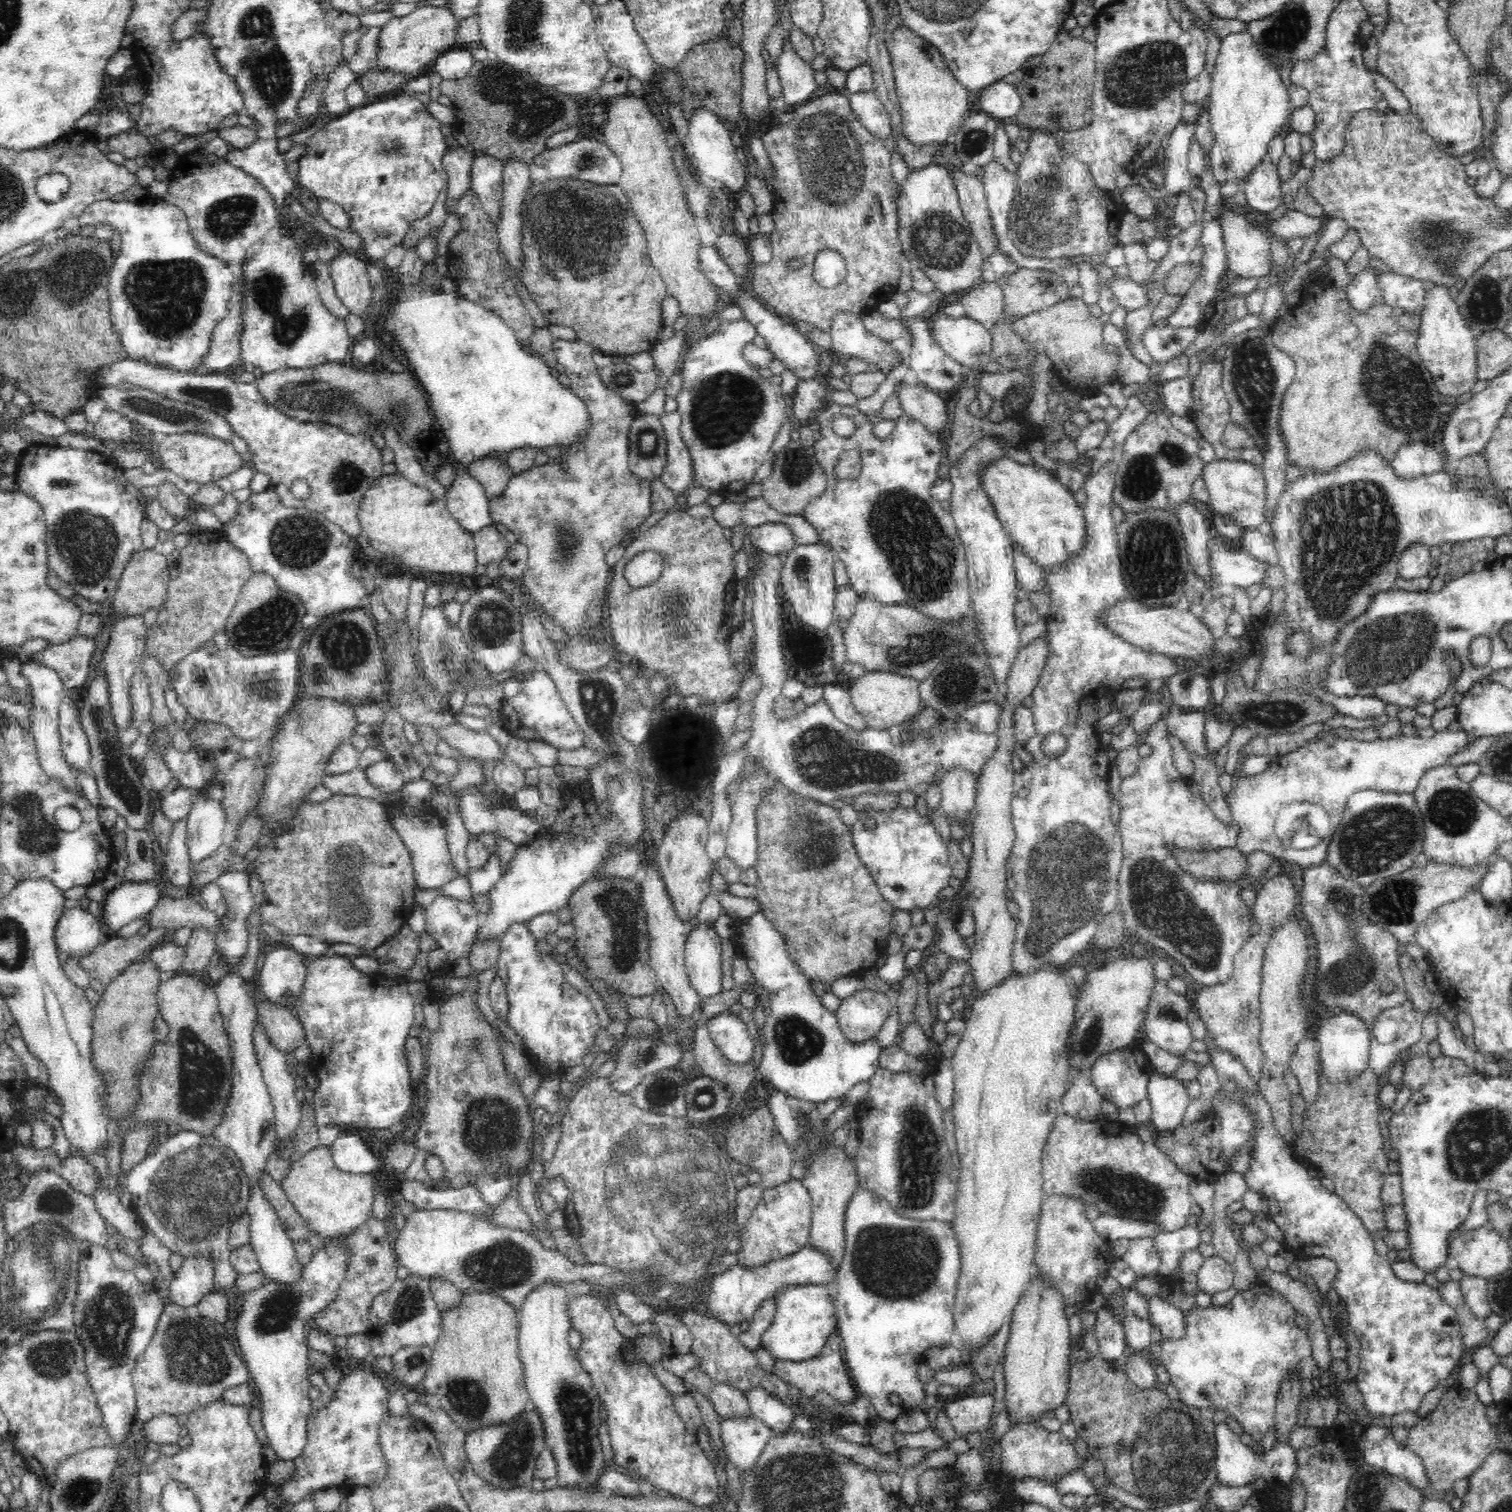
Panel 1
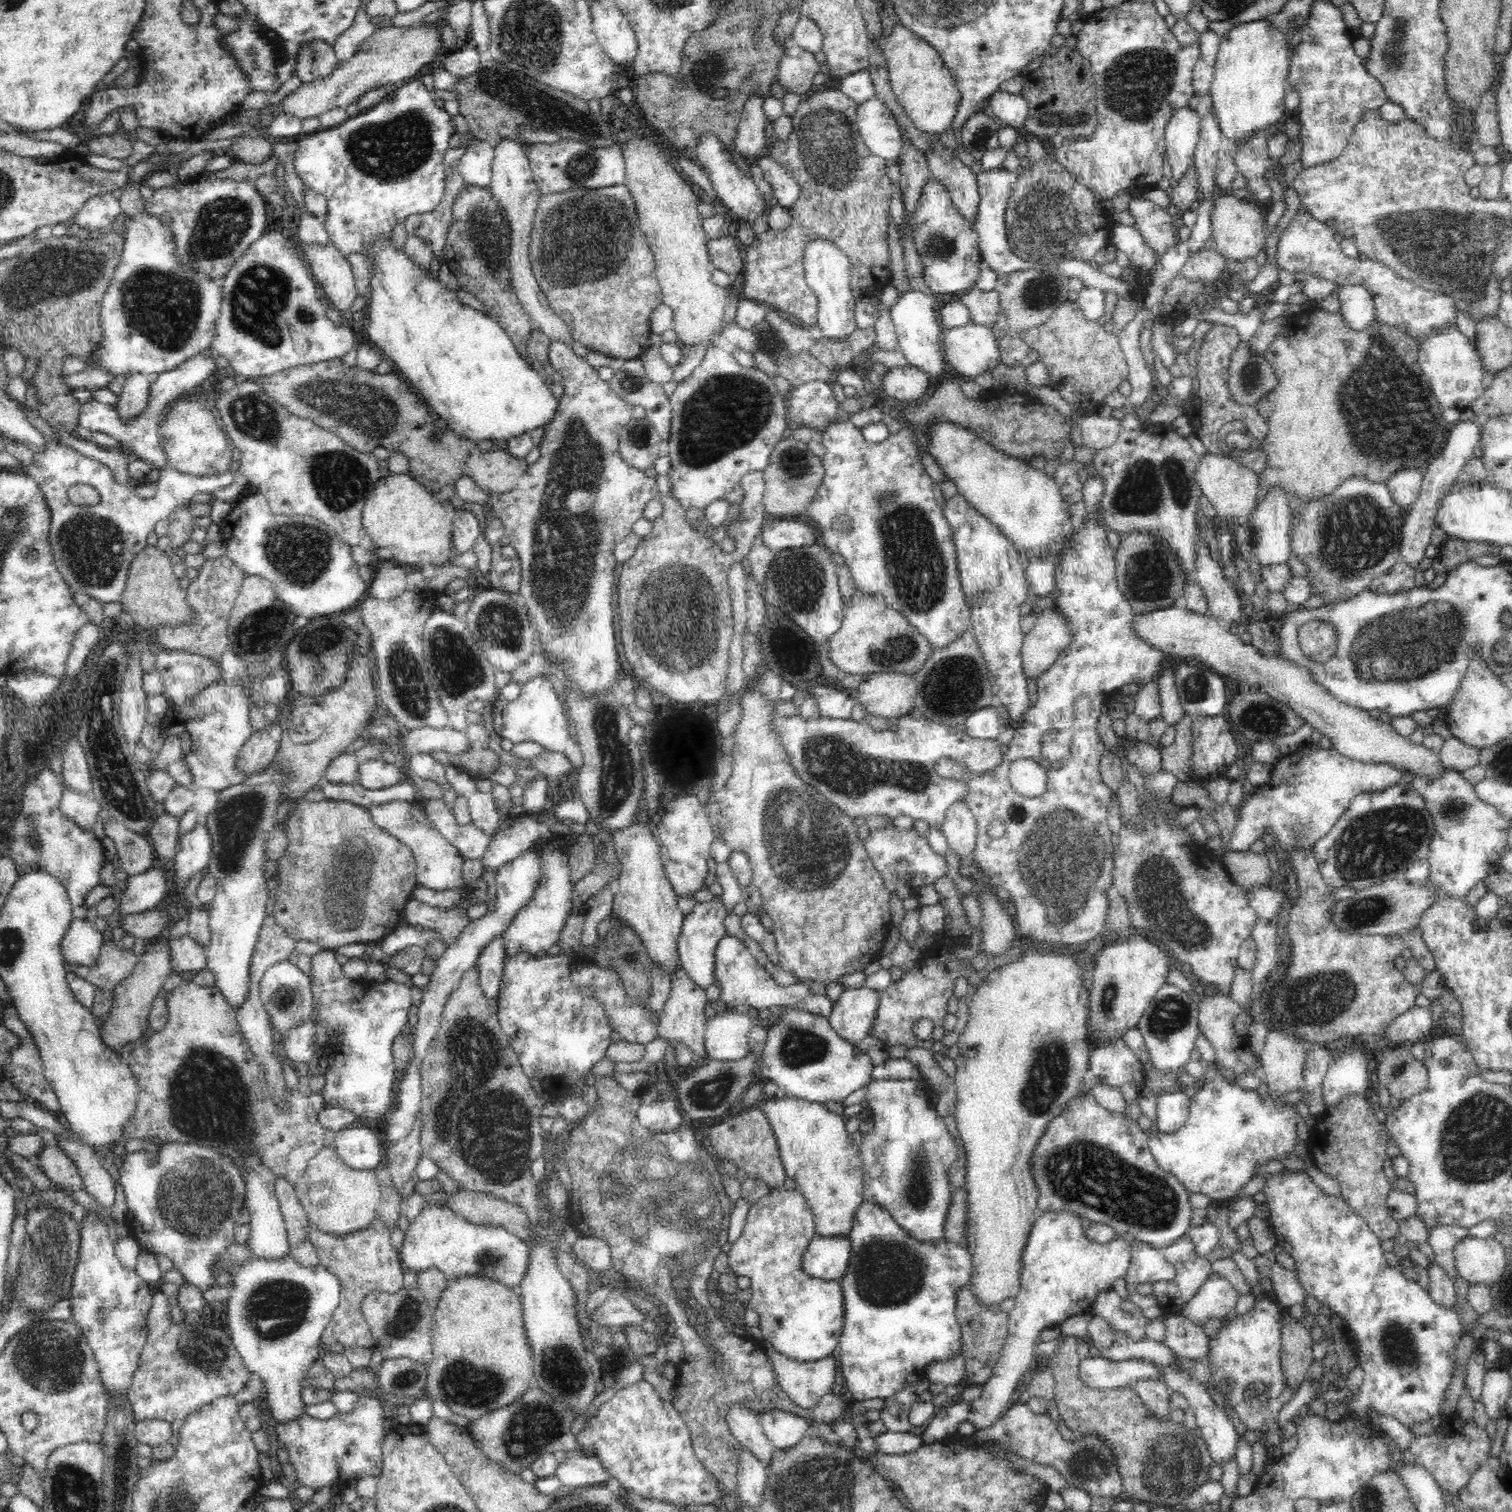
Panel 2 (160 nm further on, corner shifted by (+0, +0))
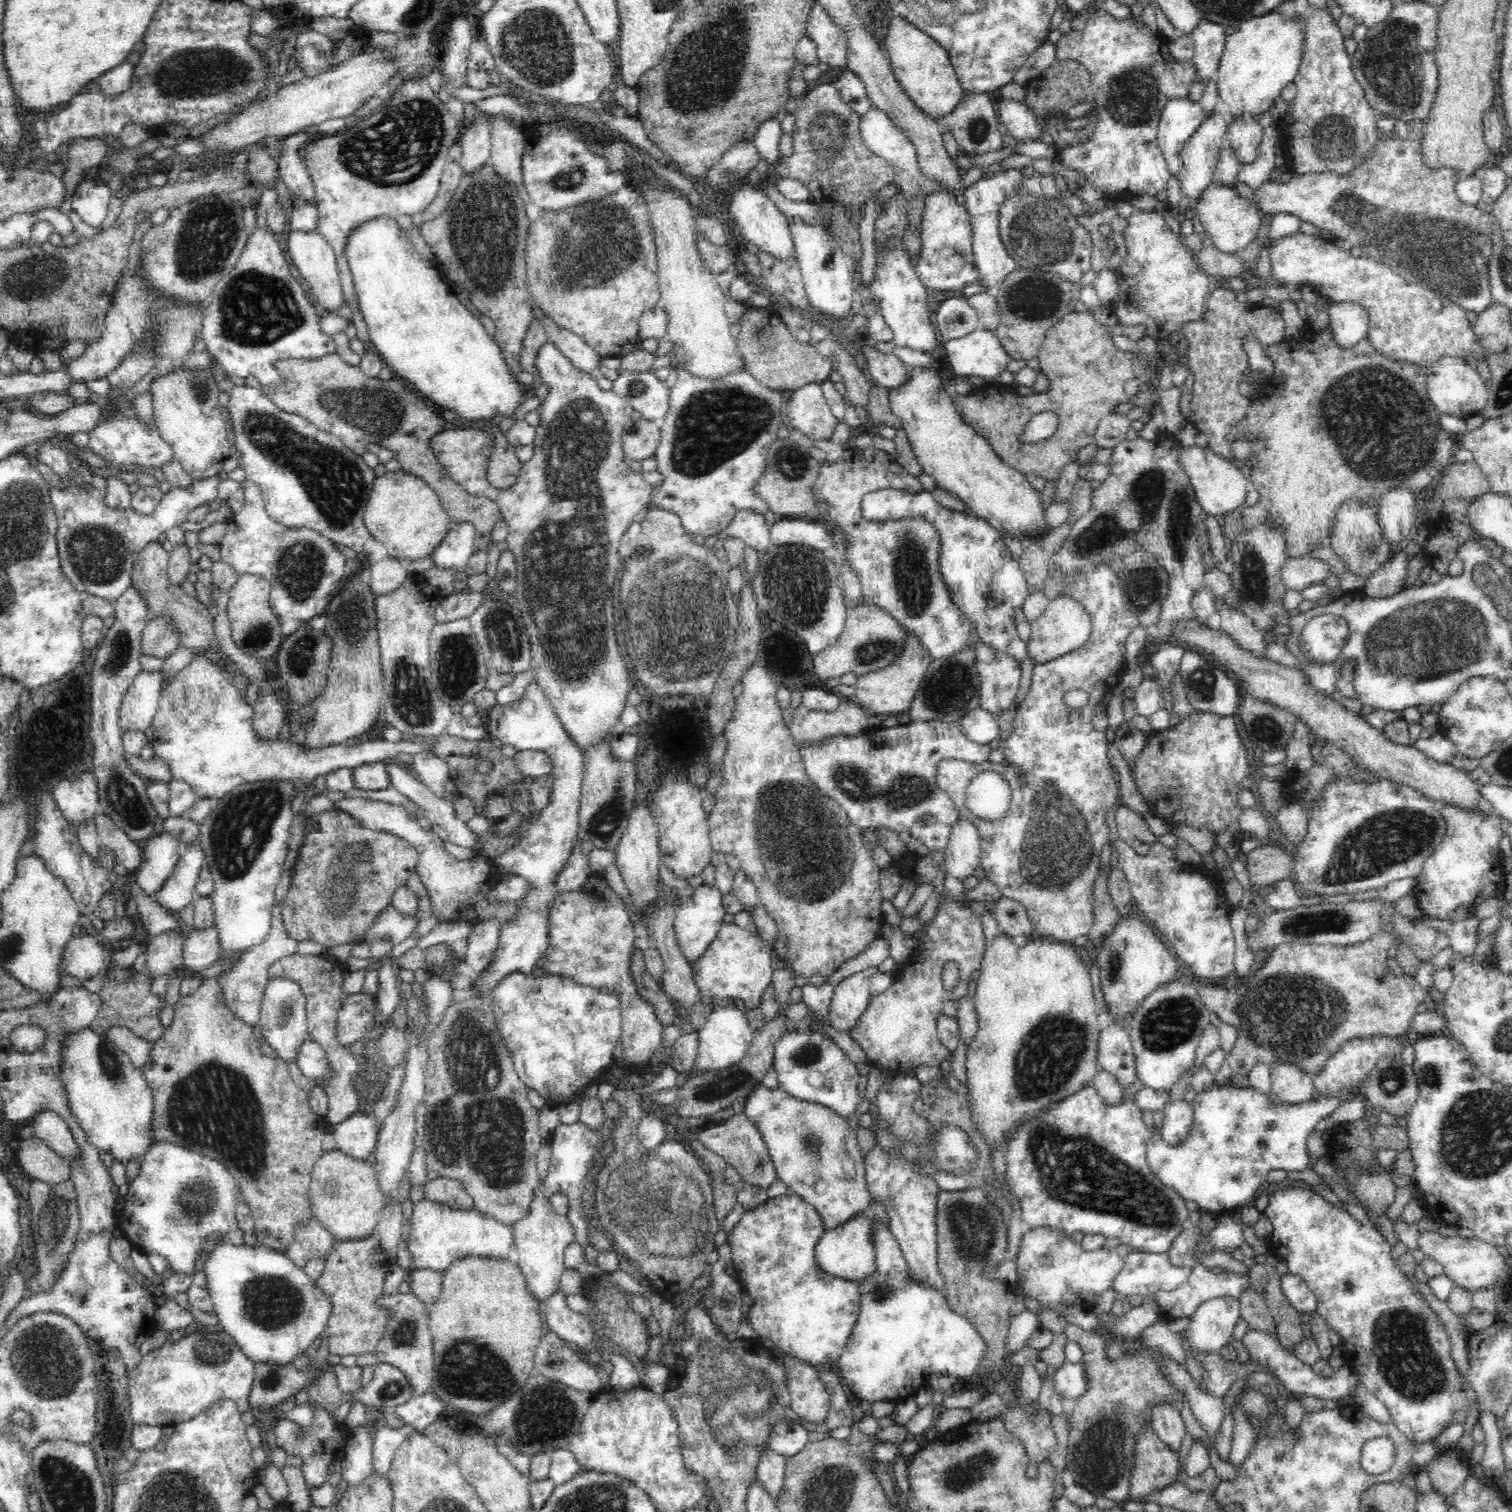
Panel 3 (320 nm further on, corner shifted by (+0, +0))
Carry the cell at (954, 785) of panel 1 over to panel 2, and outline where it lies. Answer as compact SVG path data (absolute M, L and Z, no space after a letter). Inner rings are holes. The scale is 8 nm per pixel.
M965 798L950 804L940 829L946 837L948 848L952 849L954 854L960 859L972 857L976 847L977 824Z

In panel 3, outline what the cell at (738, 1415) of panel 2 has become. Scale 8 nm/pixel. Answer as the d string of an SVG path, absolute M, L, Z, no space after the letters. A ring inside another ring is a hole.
M767 1444L762 1452L758 1452L757 1478L769 1492L772 1500L778 1500L778 1494L784 1488L786 1460L787 1457L778 1454Z

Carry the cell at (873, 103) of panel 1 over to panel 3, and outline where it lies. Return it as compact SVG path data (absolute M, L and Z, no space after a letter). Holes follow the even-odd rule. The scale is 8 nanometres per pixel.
M876 107L870 108L864 116L860 116L860 130L863 142L872 153L884 160L894 169L896 182L904 194L908 193L911 196L921 196L926 198L930 196L934 190L943 190L943 185L937 180L927 178L918 165L918 155L914 143L902 132L898 125L894 124L890 117L882 110Z

